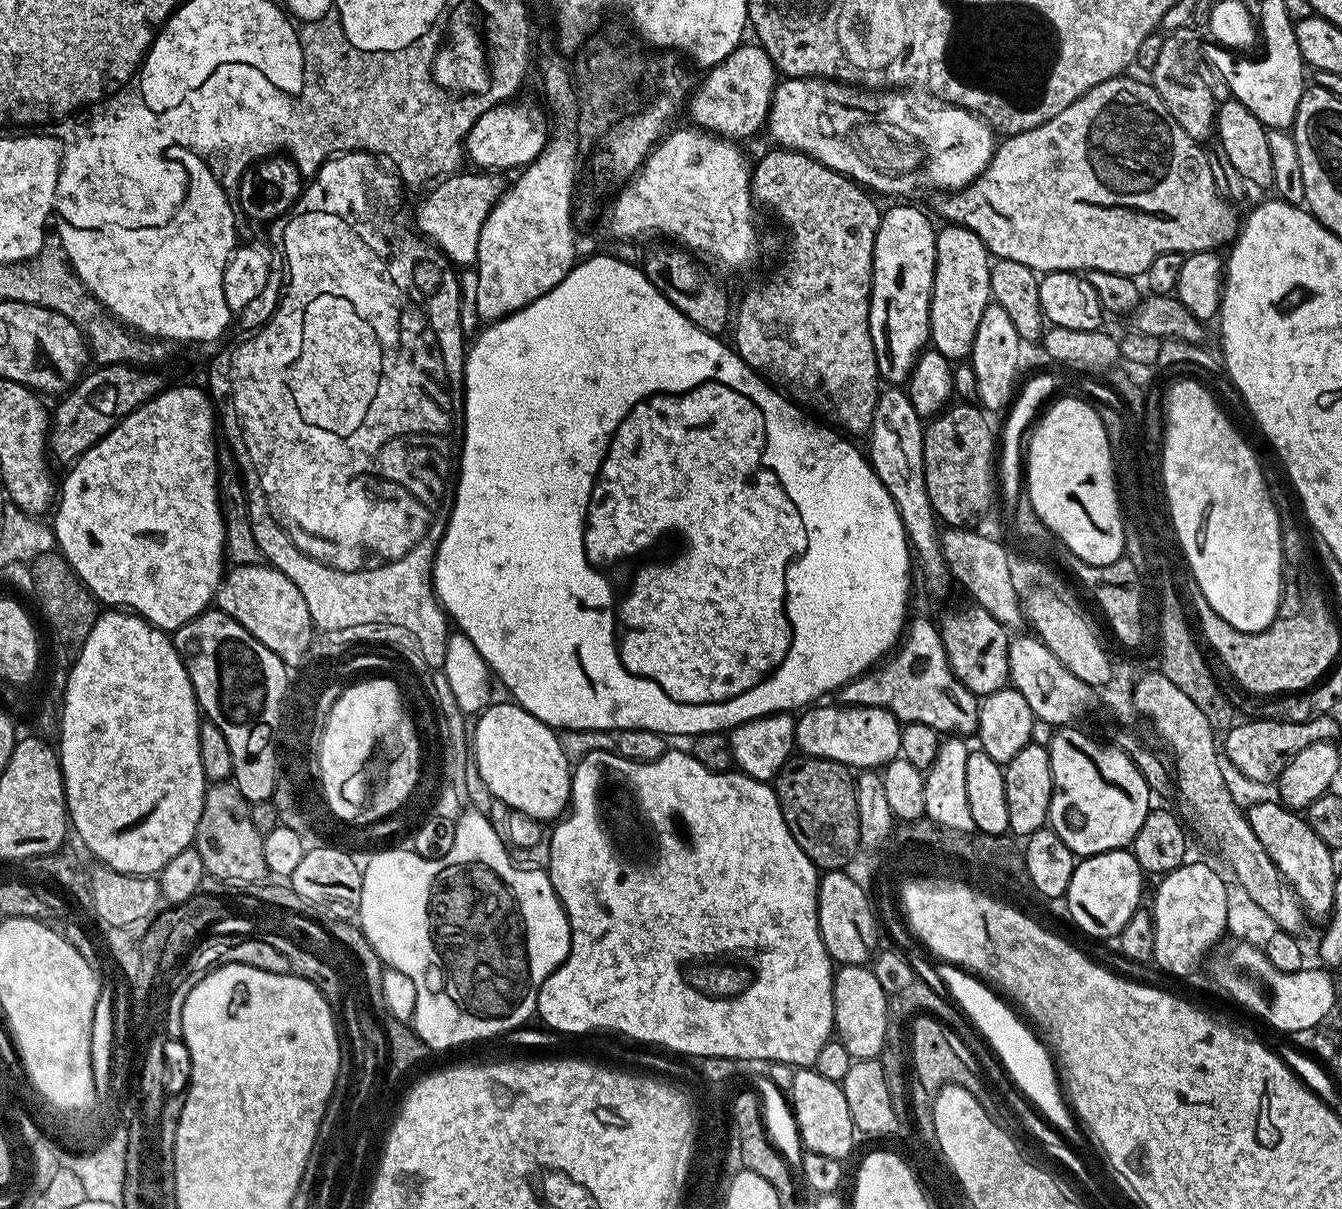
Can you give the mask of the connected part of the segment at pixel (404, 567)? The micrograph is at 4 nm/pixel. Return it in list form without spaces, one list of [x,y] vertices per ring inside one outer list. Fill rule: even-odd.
[[[433,526],[428,533],[402,558],[389,560],[387,564],[361,568],[364,576],[349,572],[340,576],[344,569],[335,568],[328,572],[320,584],[316,584],[316,604],[320,604],[320,622],[315,627],[322,632],[326,628],[344,628],[344,620],[348,624],[364,624],[364,620],[400,620],[400,624],[408,624],[416,636],[424,636],[424,656],[428,656],[427,667],[432,670],[443,669],[446,658],[447,642],[450,635],[450,620],[441,603],[436,599],[436,590],[432,586],[432,564],[436,561],[436,548],[444,537],[444,528]]]

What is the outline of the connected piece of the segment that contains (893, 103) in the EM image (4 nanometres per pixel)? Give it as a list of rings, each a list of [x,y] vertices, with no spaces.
[[[784,78],[777,83],[772,95],[766,132],[772,135],[773,145],[813,156],[865,189],[881,192],[884,196],[912,198],[908,196],[915,192],[947,194],[973,184],[992,161],[993,129],[981,116],[959,103],[933,102],[927,95],[915,96],[912,92],[915,91],[861,90],[851,84],[823,78]]]

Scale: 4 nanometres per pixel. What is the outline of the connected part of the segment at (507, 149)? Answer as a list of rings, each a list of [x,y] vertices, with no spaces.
[[[520,99],[497,104],[495,108],[486,110],[474,126],[470,126],[468,137],[464,139],[464,151],[467,159],[476,163],[473,165],[477,169],[491,170],[497,174],[507,173],[507,168],[520,170],[534,163],[543,150],[550,135],[549,121],[544,121],[545,109]]]

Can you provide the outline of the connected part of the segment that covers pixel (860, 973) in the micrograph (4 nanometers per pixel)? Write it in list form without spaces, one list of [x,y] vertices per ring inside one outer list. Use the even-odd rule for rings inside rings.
[[[846,964],[835,969],[832,978],[834,994],[835,1039],[850,1050],[853,1060],[877,1059],[888,1041],[887,1012],[890,996],[875,978],[871,967]]]

